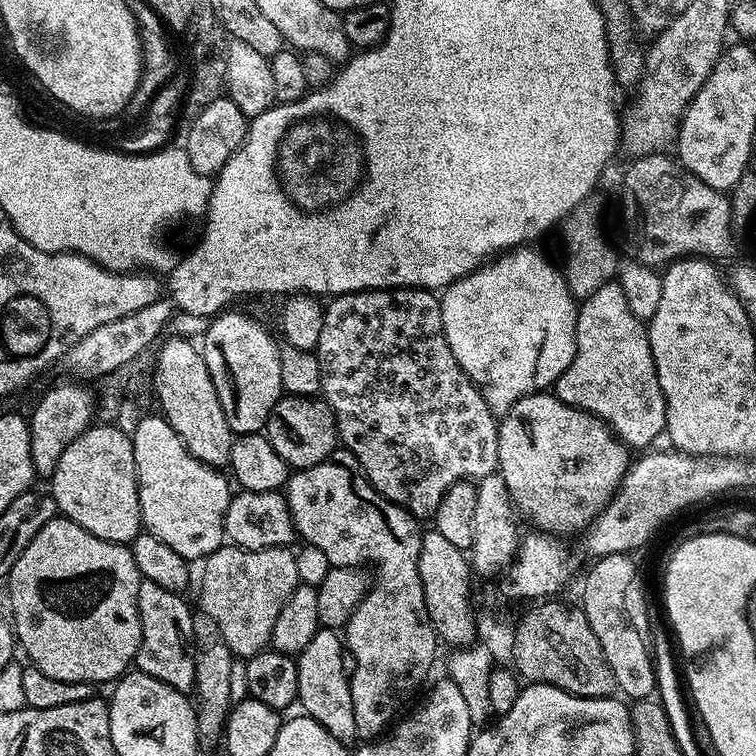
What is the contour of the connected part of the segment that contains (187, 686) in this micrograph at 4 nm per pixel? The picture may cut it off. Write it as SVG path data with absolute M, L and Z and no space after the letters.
M141 579L136 594L136 606L140 615L140 648L136 651L134 664L139 671L150 674L162 682L166 682L171 688L188 694L194 688L194 670L190 663L190 641L192 640L193 609L188 609L188 604L177 593L170 590L162 590L162 586L154 586L154 582Z

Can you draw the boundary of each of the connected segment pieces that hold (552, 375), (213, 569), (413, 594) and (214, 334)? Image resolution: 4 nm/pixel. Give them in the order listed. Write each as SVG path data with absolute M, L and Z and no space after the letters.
M521 246L513 248L493 259L491 262L485 262L480 267L475 268L469 276L464 276L460 280L455 280L443 289L439 297L440 309L442 310L442 330L446 334L446 342L462 370L472 379L476 389L482 394L486 406L493 414L503 414L508 412L523 396L533 396L535 392L543 392L551 389L556 383L556 379L570 366L570 362L576 353L576 313L578 311L577 301L568 289L564 273L559 267L556 268L540 252L535 252L535 247Z
M221 546L218 550L214 550L208 556L204 557L202 567L204 567L204 569L202 569L201 572L198 572L198 580L200 576L199 611L206 613L210 618L214 618L214 626L218 626L218 630L224 639L224 644L232 651L233 657L240 658L241 656L241 658L247 658L265 651L265 649L269 647L272 631L274 630L274 622L278 618L282 606L290 599L290 597L292 597L292 592L296 589L297 584L300 583L298 572L294 566L293 549L288 546L281 546L279 548L238 548L235 546Z
M347 450L333 451L329 459L293 471L286 499L299 539L318 546L329 565L354 568L376 564L374 583L348 616L342 639L350 657L357 737L379 737L393 723L392 715L400 703L427 678L438 645L428 622L422 578L418 578L422 532L416 529L417 517L376 491Z
M232 311L211 317L212 325L204 332L202 355L230 430L245 436L260 432L267 425L268 414L282 395L280 348L254 317Z

